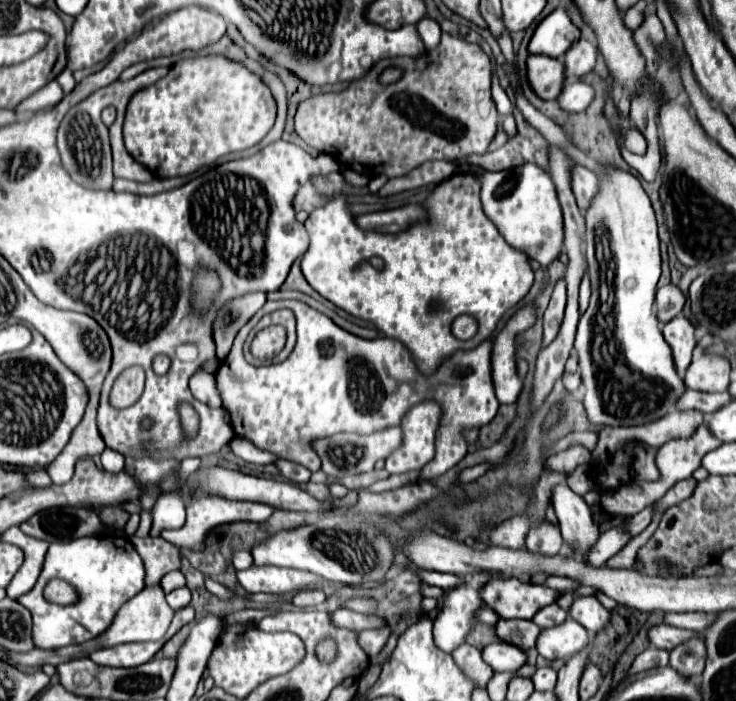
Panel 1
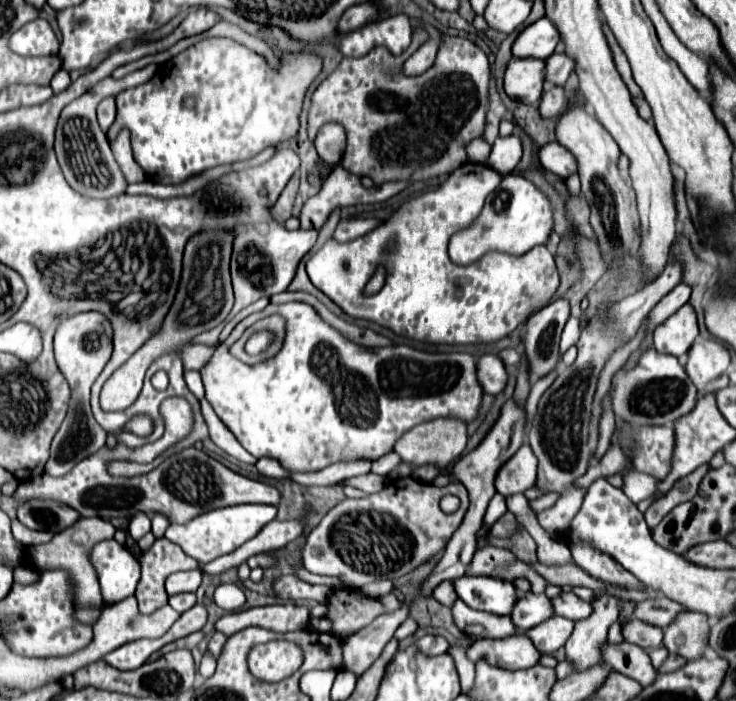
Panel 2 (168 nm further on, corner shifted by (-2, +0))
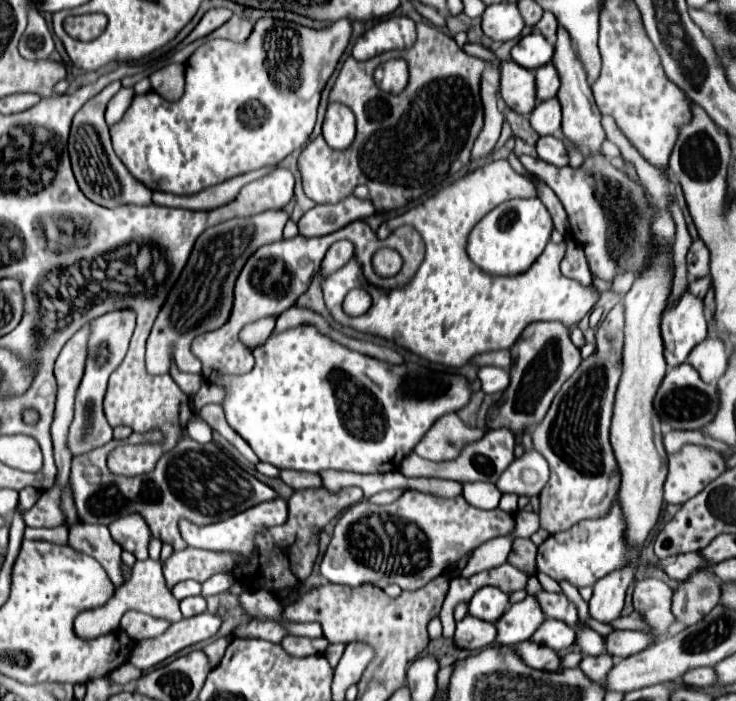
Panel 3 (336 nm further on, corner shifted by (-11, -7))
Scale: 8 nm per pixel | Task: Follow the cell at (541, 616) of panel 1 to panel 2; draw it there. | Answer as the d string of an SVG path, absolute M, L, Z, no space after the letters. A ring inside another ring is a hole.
M524 593L522 597L518 597L512 613L510 613L510 621L514 621L514 625L518 625L518 629L528 631L536 625L540 625L542 621L550 619L554 615L554 609L550 605L550 599L544 593Z

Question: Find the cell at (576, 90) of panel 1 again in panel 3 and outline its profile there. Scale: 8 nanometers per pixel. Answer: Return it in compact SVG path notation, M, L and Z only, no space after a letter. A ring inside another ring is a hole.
M551 98L551 100L543 100L541 104L537 104L531 114L531 126L541 136L547 136L547 134L557 136L561 132L561 104L559 104L559 100Z

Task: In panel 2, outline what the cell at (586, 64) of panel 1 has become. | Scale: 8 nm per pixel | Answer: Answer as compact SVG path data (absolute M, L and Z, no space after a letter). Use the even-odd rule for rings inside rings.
M550 55L546 59L546 81L552 83L552 85L564 85L570 71L574 69L574 61L568 57L568 55Z

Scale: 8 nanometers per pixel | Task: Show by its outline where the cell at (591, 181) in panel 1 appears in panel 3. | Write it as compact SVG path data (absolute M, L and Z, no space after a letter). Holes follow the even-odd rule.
M541 136L539 144L537 144L537 154L541 160L545 160L557 168L569 166L567 146L559 136Z

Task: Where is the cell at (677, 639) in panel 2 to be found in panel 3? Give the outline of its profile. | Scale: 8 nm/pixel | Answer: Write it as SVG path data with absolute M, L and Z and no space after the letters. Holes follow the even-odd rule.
M715 574L691 576L691 580L683 582L683 588L673 594L671 612L683 628L689 628L701 622L719 602L719 588L715 588Z

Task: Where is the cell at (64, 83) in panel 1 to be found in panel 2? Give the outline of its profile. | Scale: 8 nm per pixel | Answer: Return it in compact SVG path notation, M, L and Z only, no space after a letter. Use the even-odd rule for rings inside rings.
M60 69L60 71L52 77L52 83L50 83L50 87L52 87L54 93L64 91L68 85L70 85L70 75L68 75L68 71L64 71L64 69Z

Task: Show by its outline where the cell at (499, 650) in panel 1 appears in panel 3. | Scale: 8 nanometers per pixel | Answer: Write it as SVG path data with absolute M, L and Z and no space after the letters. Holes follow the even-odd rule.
M531 640L519 642L519 644L515 644L513 648L515 648L517 656L519 656L529 668L547 670L547 672L559 670L561 658L559 658L551 648L545 648L545 646L541 646L541 644L531 642Z

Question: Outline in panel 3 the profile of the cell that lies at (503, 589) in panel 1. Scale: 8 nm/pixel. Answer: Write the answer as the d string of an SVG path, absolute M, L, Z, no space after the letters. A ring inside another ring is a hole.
M485 586L477 590L469 602L469 614L487 622L497 622L507 608L509 608L509 594L495 586Z

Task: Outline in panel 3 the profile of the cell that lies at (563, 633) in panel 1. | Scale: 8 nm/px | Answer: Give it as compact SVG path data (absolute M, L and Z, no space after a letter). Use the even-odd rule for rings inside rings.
M547 618L543 622L543 628L539 628L539 632L535 632L535 636L531 636L531 640L535 640L537 644L543 644L555 652L561 652L561 650L567 650L575 642L575 630L559 620Z

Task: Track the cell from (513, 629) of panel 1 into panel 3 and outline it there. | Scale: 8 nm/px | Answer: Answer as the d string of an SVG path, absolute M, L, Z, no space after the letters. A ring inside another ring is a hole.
M465 616L463 620L457 622L455 644L459 648L479 650L479 648L495 644L495 640L497 640L497 628L491 622L479 620L475 616Z

